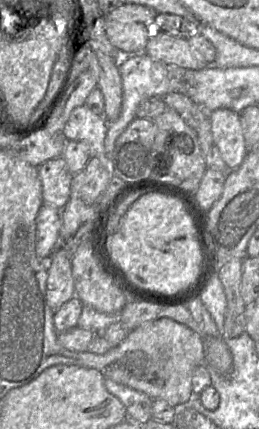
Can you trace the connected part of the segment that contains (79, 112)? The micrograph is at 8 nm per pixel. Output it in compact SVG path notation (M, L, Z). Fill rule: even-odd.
M86 105L76 107L70 114L63 136L67 141L86 142L91 150L91 157L106 160L104 140L108 123L104 116L92 112Z

